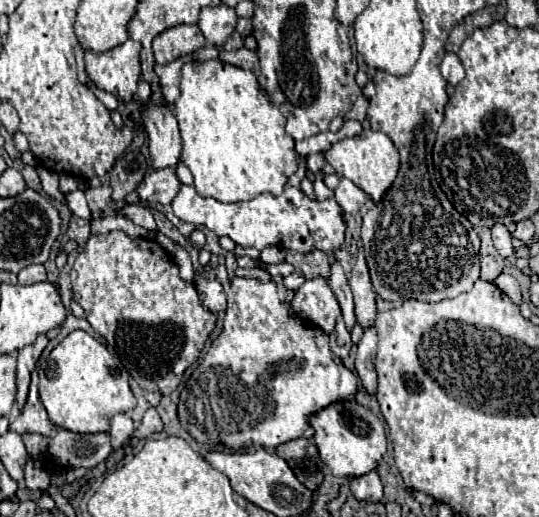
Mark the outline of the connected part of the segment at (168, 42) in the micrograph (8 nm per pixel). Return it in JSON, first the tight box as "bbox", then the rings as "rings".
{"bbox":[153,26,207,64],"rings":[[[173,26],[161,32],[153,40],[153,52],[157,64],[169,64],[179,56],[189,56],[195,50],[203,48],[207,42],[199,30],[199,26]]]}

